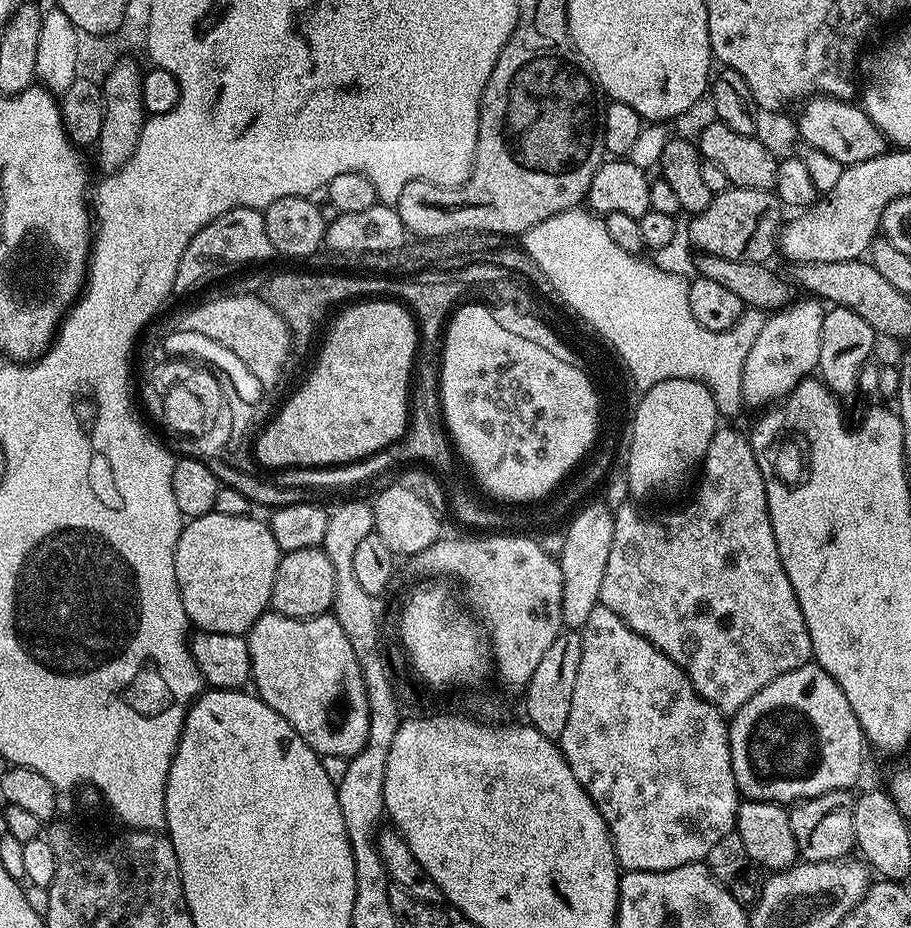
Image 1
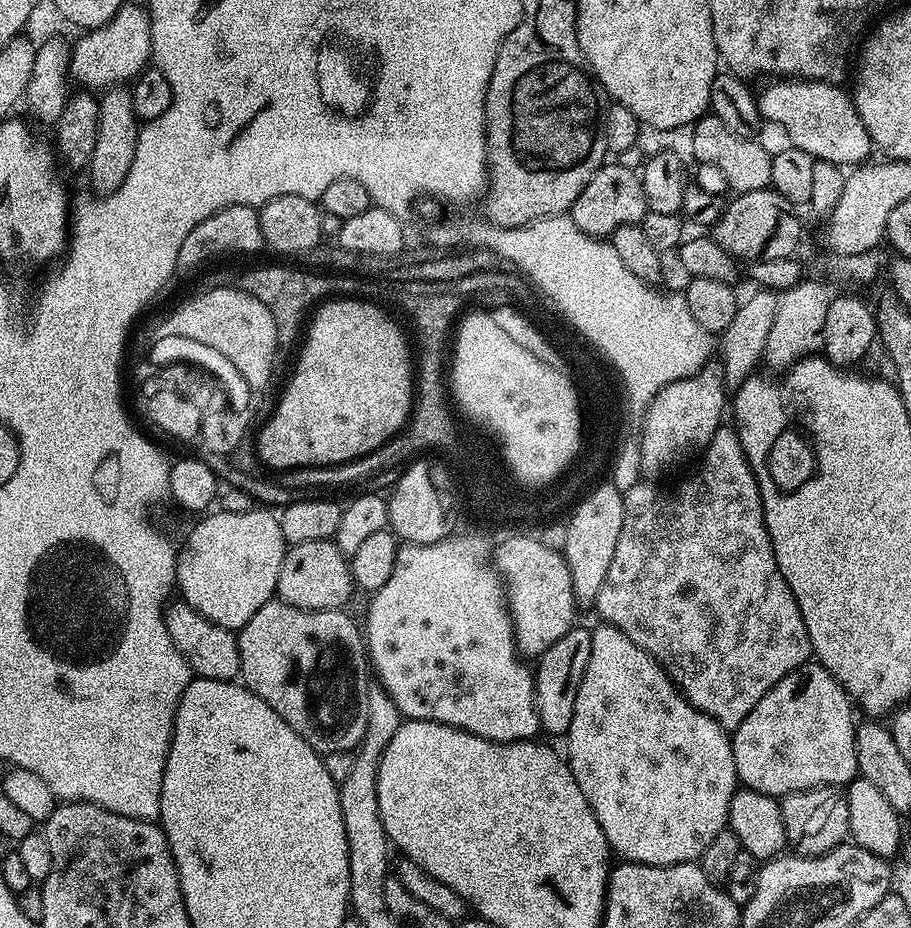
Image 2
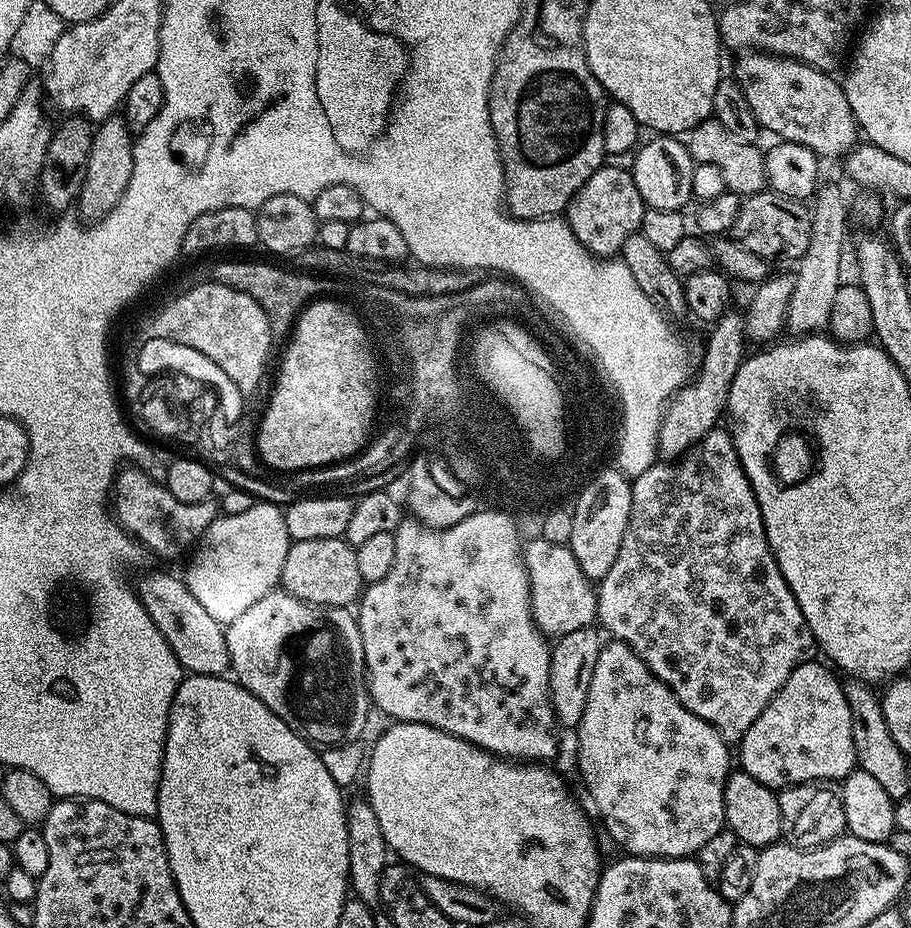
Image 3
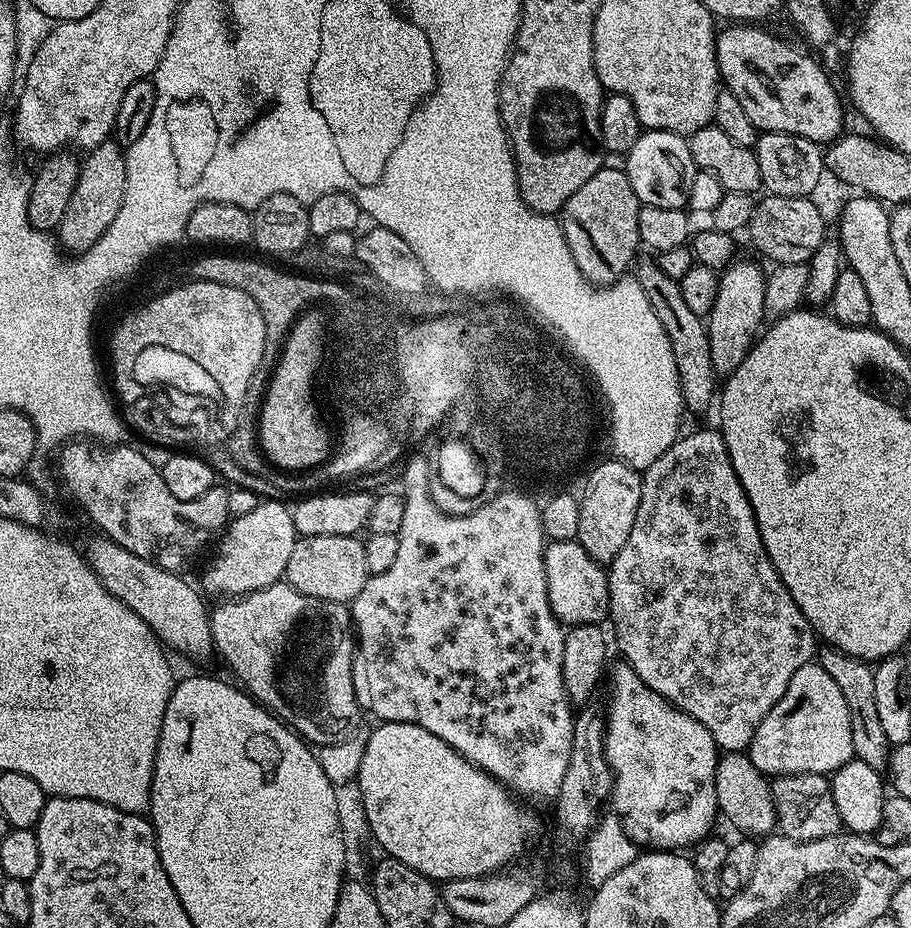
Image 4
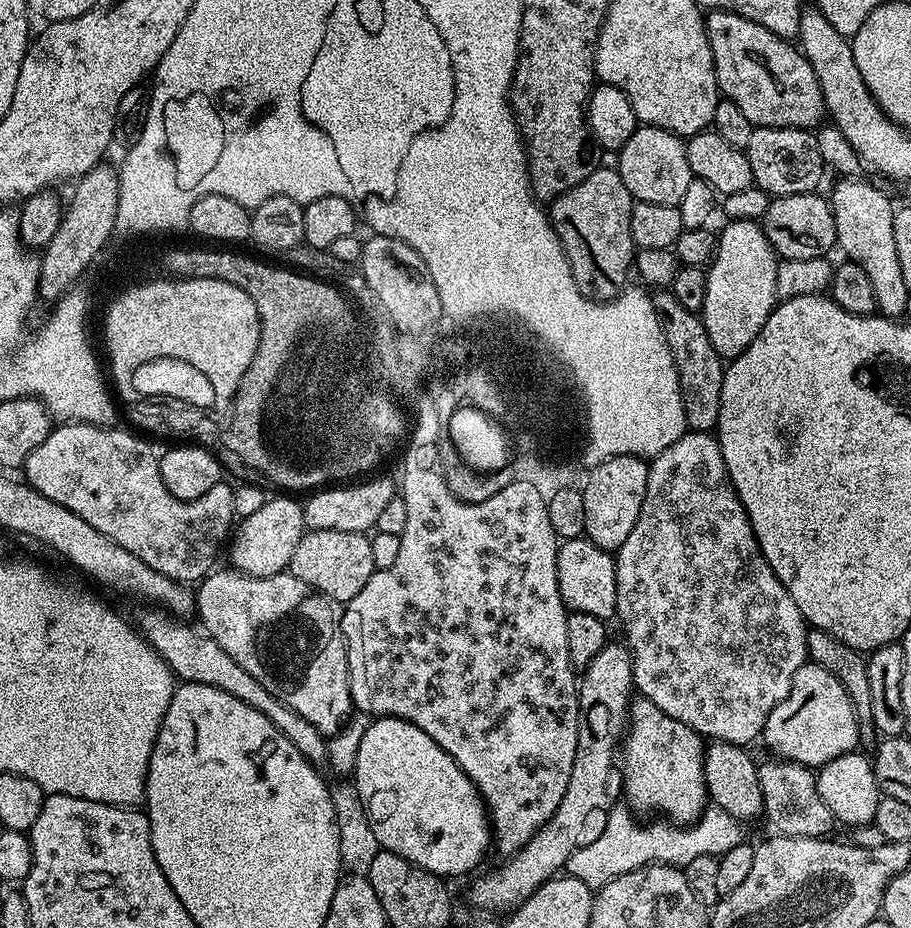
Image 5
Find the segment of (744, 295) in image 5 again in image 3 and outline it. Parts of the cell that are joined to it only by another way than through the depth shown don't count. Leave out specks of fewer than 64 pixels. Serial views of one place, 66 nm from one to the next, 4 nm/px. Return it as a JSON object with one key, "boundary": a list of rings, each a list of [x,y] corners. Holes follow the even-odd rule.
{"boundary":[[[735,310],[725,312],[721,320],[711,325],[712,333],[708,336],[708,345],[704,348],[704,361],[700,364],[700,373],[674,397],[673,410],[665,411],[664,421],[660,423],[658,434],[658,452],[664,458],[679,458],[688,449],[702,440],[703,436],[721,423],[728,406],[730,382],[734,382],[734,374],[738,374],[738,366],[746,358],[744,344],[744,316]]]}

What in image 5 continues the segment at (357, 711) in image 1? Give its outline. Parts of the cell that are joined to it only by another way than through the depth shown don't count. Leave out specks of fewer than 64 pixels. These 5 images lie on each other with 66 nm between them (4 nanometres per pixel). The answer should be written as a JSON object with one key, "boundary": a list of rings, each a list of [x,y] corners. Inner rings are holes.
{"boundary":[[[237,570],[220,571],[209,572],[194,592],[194,612],[204,623],[203,631],[218,642],[250,678],[258,678],[278,702],[306,718],[314,730],[326,738],[341,732],[354,711],[348,681],[348,647],[340,625],[344,613],[341,601],[314,591],[302,578],[294,578],[287,570],[268,577],[248,576]]]}

